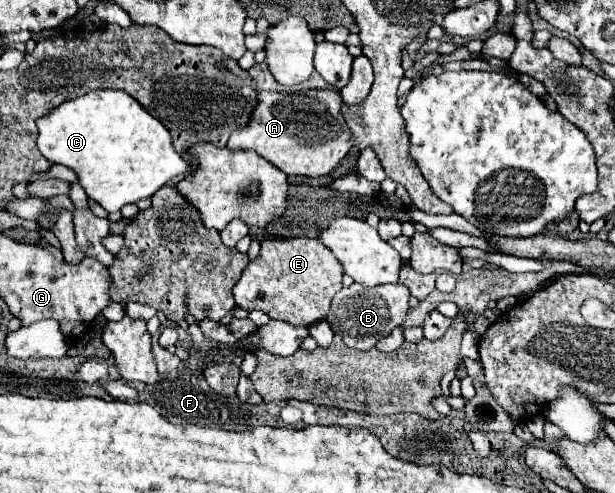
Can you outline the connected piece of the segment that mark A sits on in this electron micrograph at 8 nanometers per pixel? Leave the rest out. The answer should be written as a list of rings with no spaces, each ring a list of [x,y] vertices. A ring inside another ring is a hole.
[[[335,90],[259,92],[247,126],[237,128],[227,148],[253,150],[287,176],[325,176],[351,148],[351,130],[341,114],[341,94]]]

